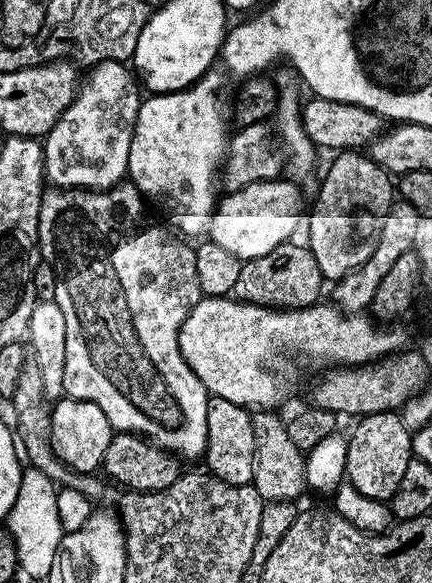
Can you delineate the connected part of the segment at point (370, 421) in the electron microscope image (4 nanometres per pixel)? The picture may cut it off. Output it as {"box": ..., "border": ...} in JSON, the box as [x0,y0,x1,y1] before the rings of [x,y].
{"box":[344,411,414,500],"border":[[[395,411],[366,415],[357,423],[360,424],[353,429],[352,436],[346,439],[348,452],[344,473],[347,482],[358,489],[358,493],[366,493],[366,497],[391,500],[392,494],[402,482],[402,476],[406,474],[406,465],[414,458],[412,432]]]}

